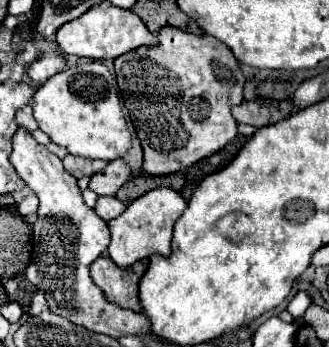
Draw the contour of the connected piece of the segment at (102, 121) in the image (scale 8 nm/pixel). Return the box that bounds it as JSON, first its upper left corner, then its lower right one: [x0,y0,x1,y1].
[32,61,132,161]

